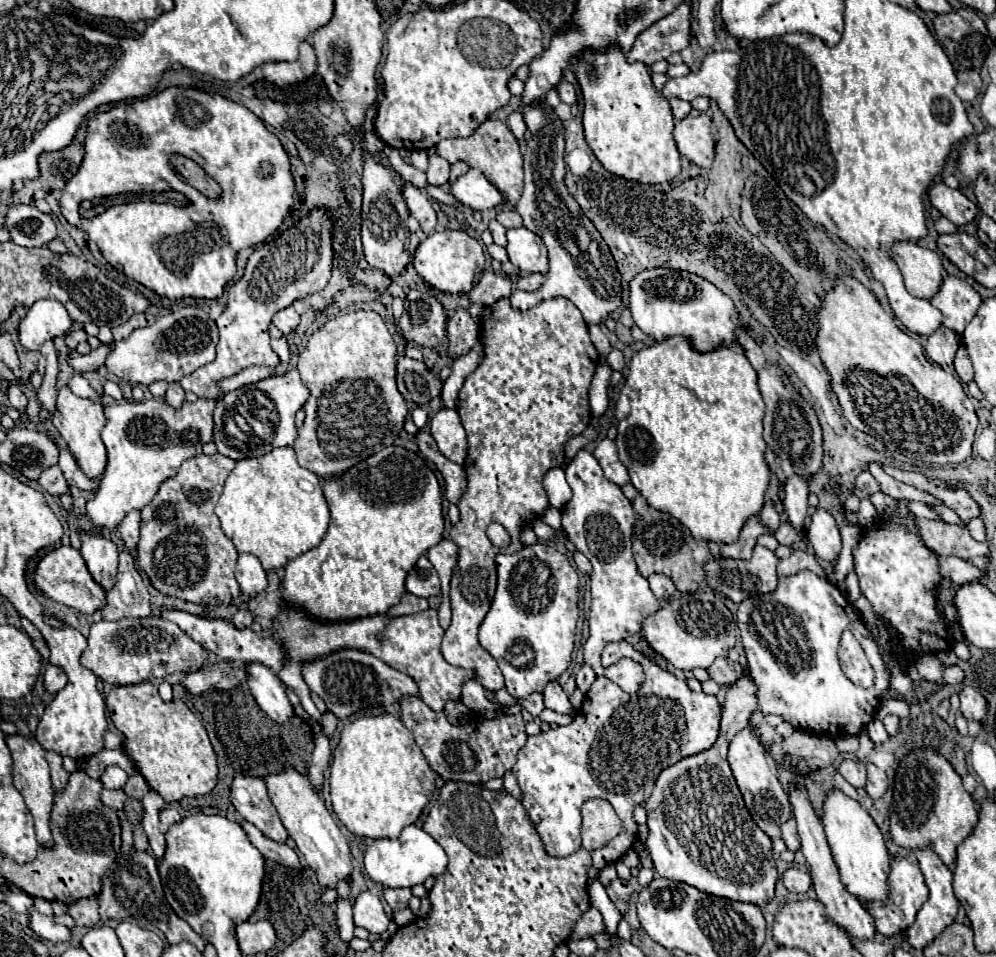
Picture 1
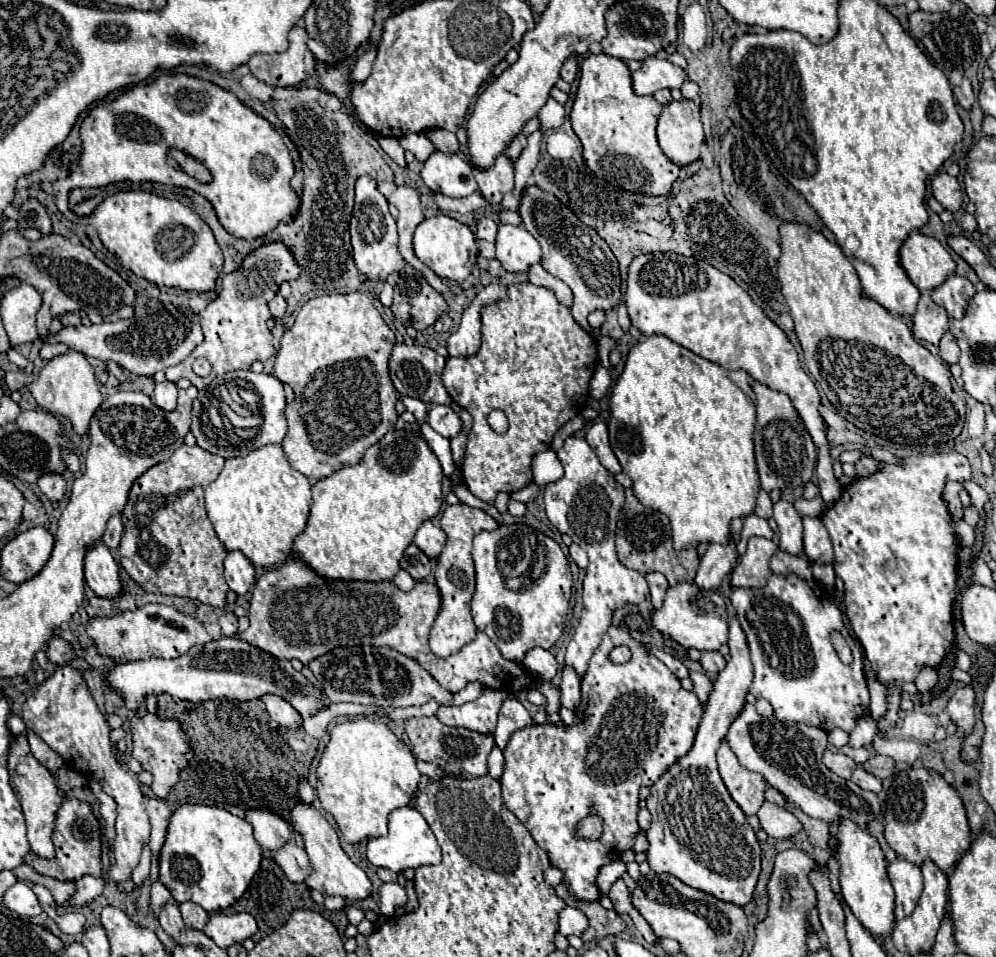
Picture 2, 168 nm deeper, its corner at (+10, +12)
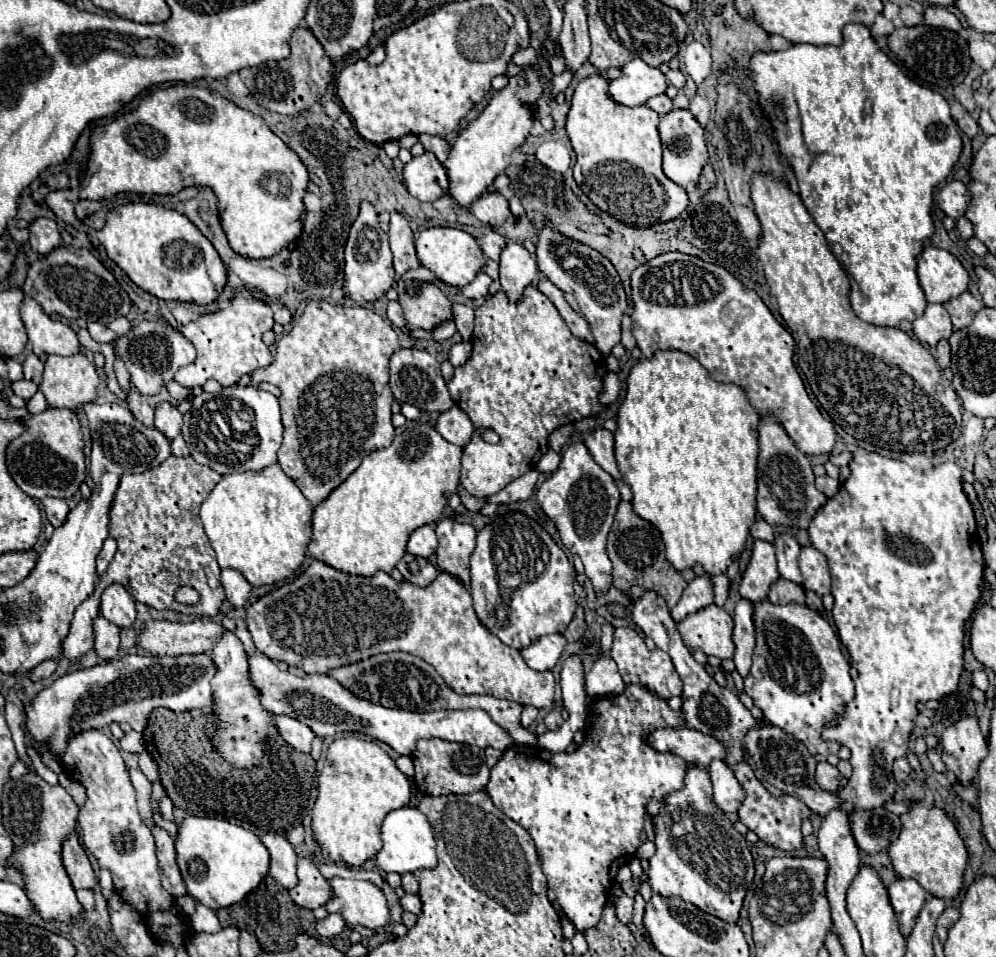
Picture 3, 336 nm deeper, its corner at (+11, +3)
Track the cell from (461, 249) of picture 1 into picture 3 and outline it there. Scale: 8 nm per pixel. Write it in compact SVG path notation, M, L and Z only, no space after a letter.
M453 227L423 229L415 241L415 249L417 249L417 257L419 257L421 265L427 267L429 271L433 271L439 281L453 285L453 287L469 285L475 279L475 275L479 271L483 271L483 267L485 267L485 255L483 255L481 247L477 245L475 237L471 237L469 233L465 233L461 229L453 229Z

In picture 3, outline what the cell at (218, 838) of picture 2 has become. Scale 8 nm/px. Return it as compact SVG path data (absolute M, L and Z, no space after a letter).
M185 817L177 831L175 851L187 895L213 911L239 903L269 871L269 851L261 839L253 831L225 819Z

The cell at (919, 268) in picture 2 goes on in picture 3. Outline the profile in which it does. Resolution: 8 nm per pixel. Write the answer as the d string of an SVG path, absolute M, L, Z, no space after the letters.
M927 245L917 257L917 277L927 303L945 303L967 291L969 273L945 249Z

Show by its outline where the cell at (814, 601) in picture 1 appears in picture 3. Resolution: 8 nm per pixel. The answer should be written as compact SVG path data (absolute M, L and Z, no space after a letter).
M769 599L755 603L753 607L753 623L755 623L755 635L757 645L753 651L753 665L745 679L745 693L753 699L755 707L759 707L765 715L765 723L775 725L783 729L785 733L791 733L793 737L801 739L813 755L829 755L839 753L841 743L827 741L821 737L823 727L837 725L839 719L845 713L845 707L855 697L855 685L849 675L851 665L847 657L841 651L841 641L833 627L813 609L799 603L787 603L777 605Z

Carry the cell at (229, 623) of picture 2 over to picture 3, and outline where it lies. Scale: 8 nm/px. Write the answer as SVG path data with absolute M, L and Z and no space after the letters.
M225 631L221 641L215 645L215 649L209 653L213 663L217 665L217 675L213 677L213 691L215 691L215 721L219 723L215 729L213 745L229 763L235 767L253 767L257 765L259 757L265 751L265 739L277 733L277 727L273 723L271 713L267 713L259 705L257 691L249 685L249 667L247 667L247 653L243 651L241 641L235 637L235 633Z

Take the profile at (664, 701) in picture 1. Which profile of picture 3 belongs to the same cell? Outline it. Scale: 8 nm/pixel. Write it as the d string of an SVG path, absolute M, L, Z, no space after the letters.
M629 683L621 695L605 695L591 701L585 739L573 753L549 753L541 747L511 745L491 769L491 779L485 787L487 793L497 809L527 829L533 837L549 887L555 891L557 903L575 923L577 931L597 925L619 867L627 865L635 857L637 847L647 841L643 829L647 801L651 797L663 799L683 787L687 763L679 755L659 753L647 743L649 733L659 727L685 727L683 711L671 709L667 699L645 685Z

